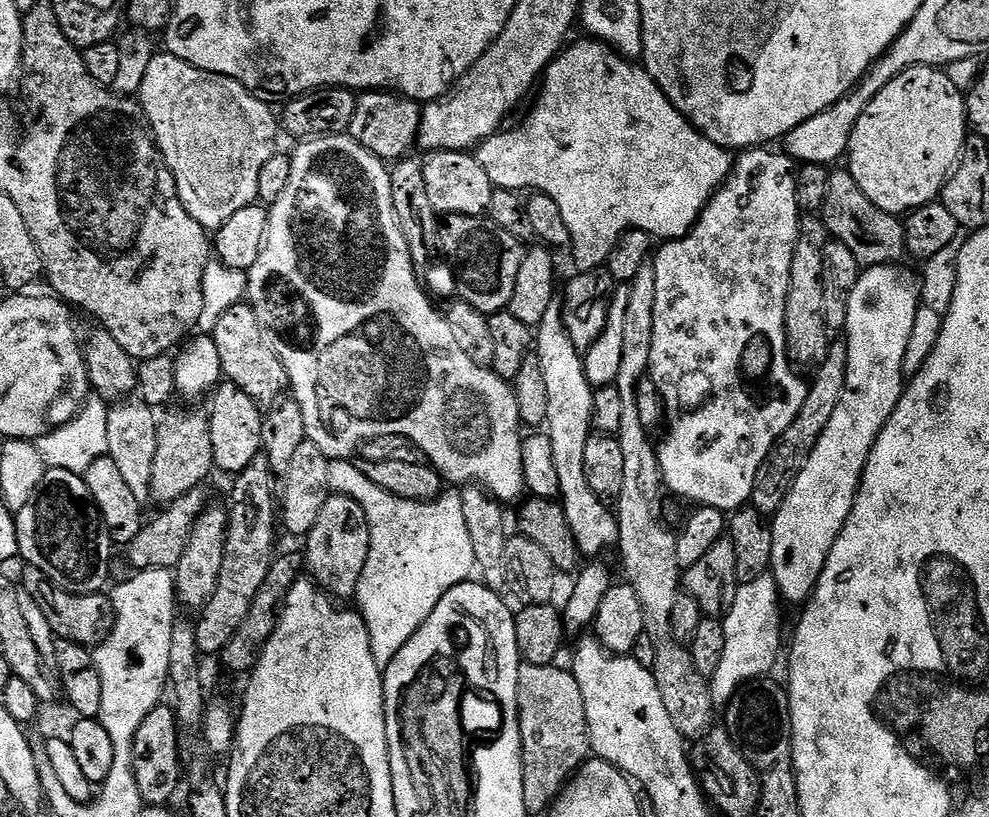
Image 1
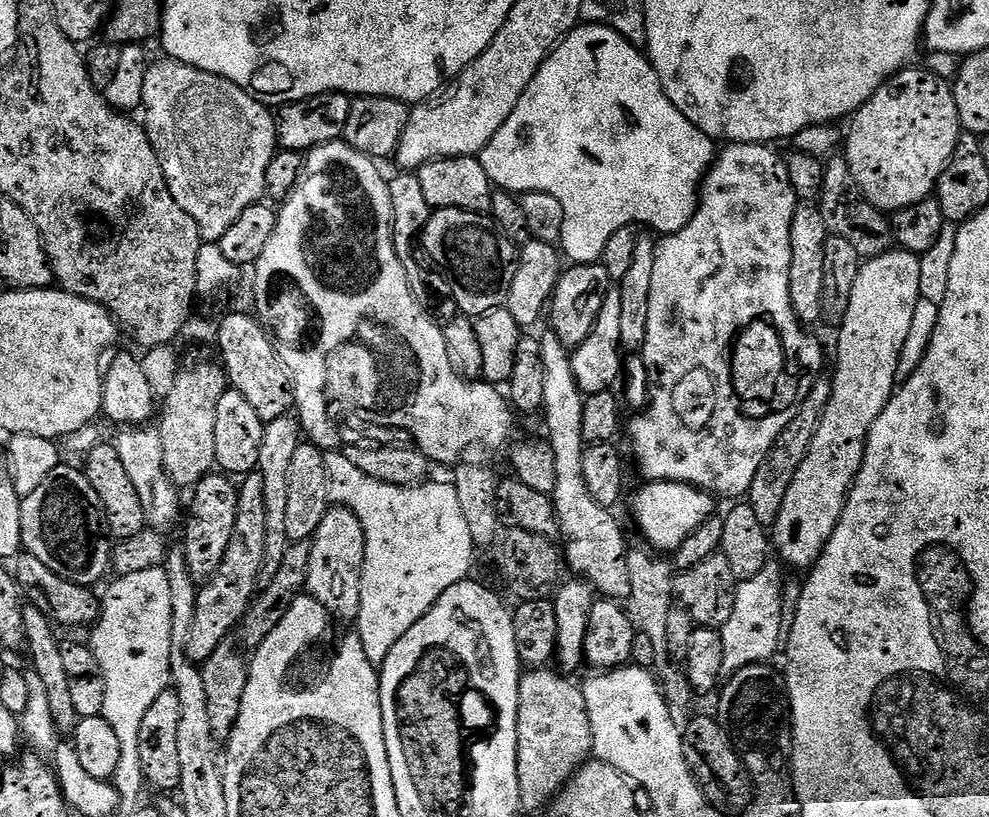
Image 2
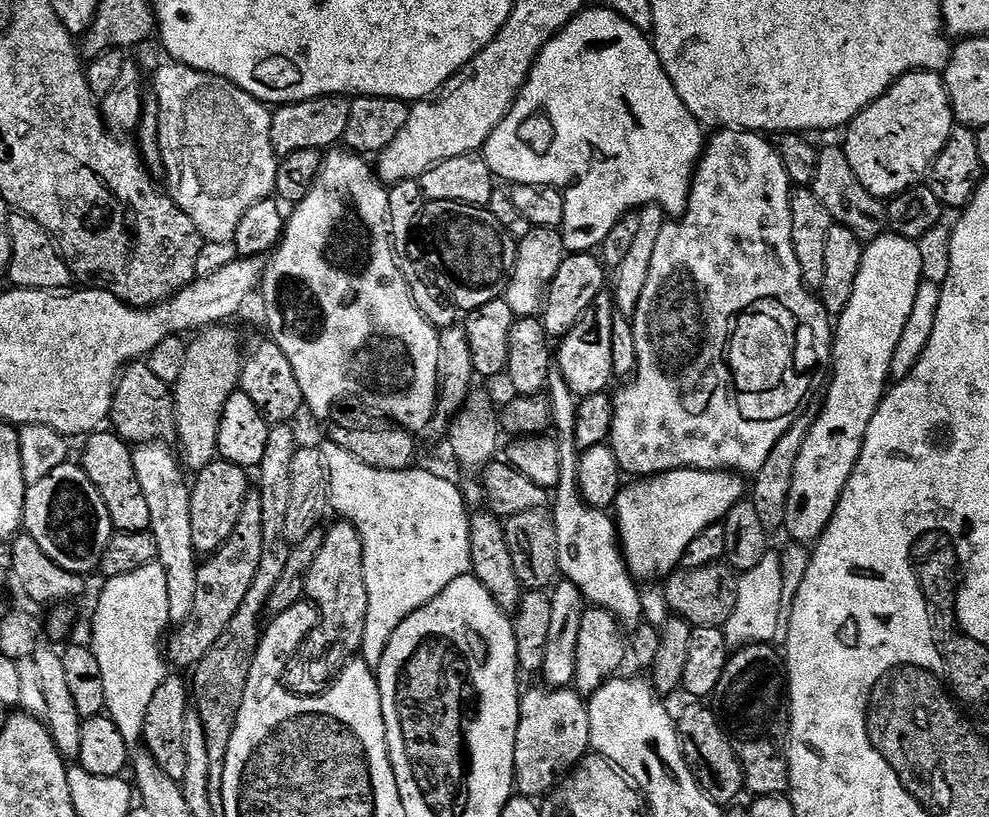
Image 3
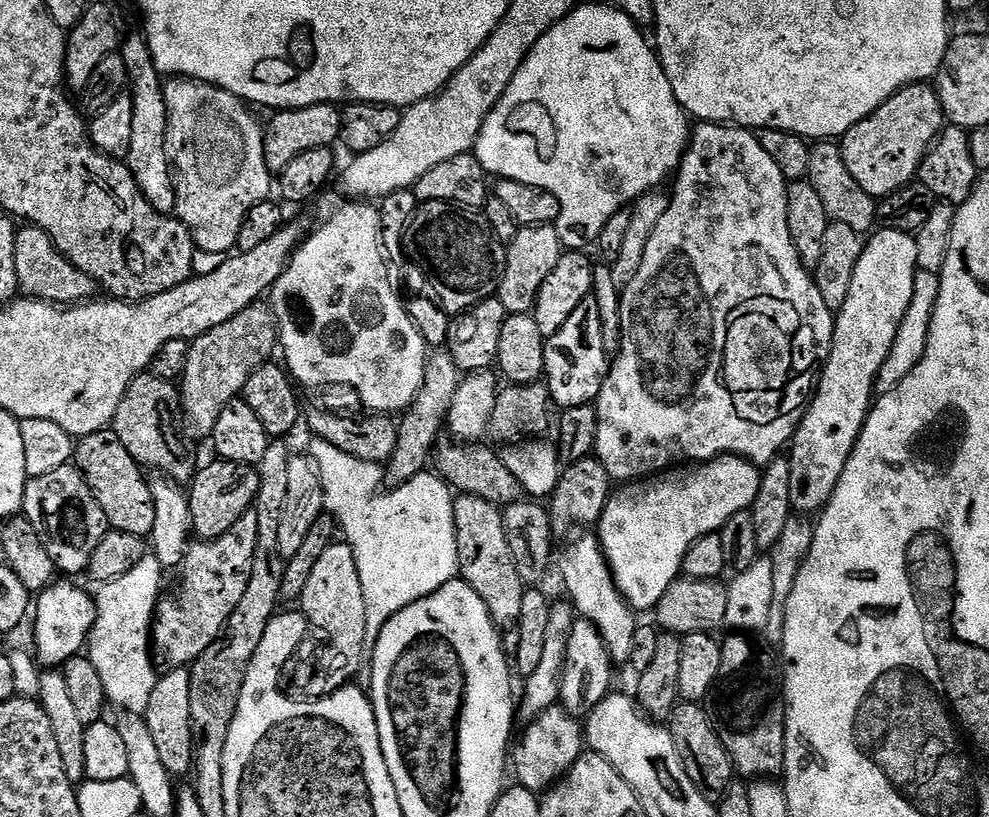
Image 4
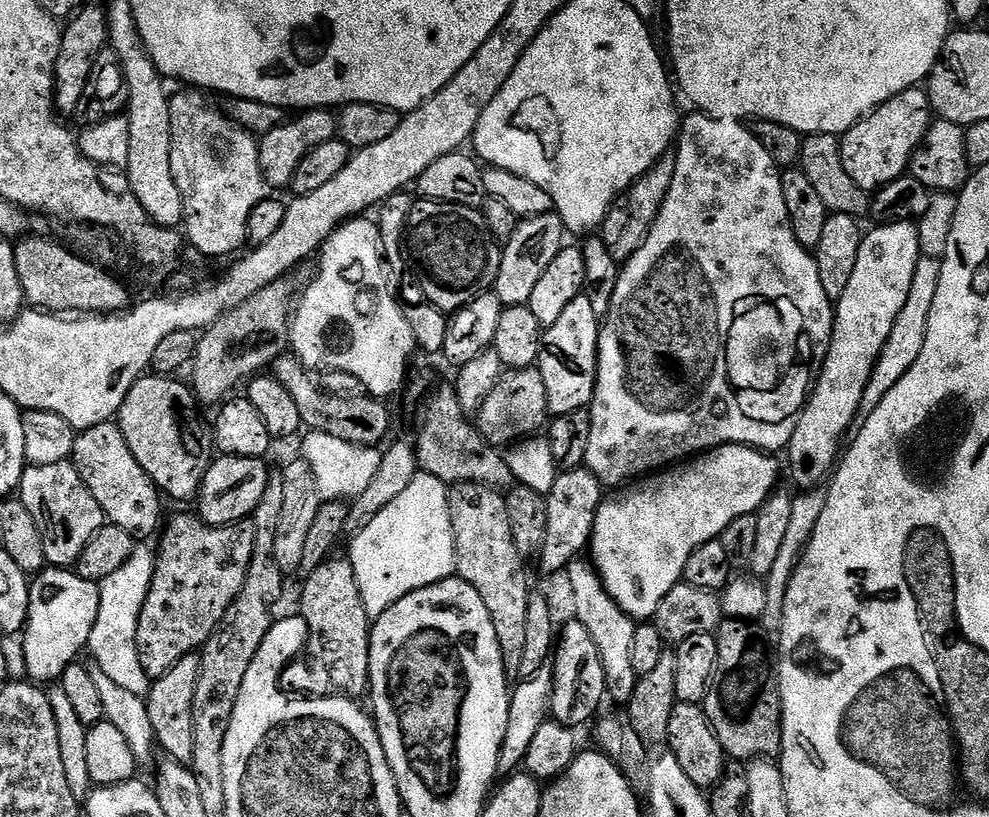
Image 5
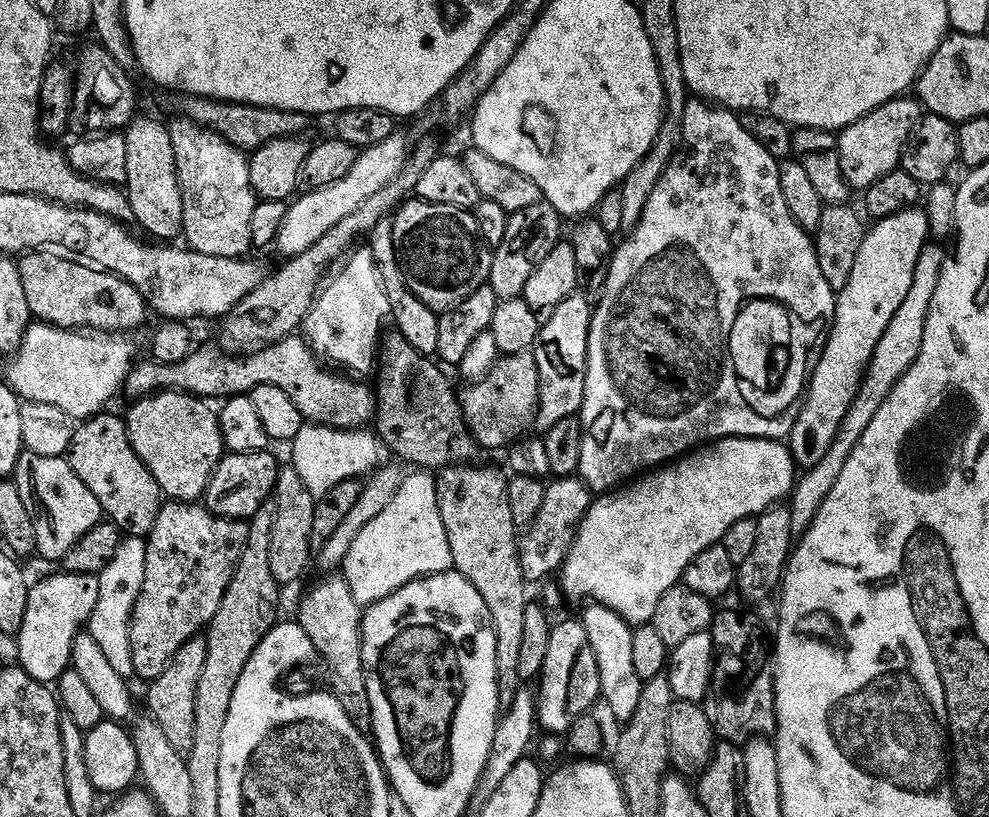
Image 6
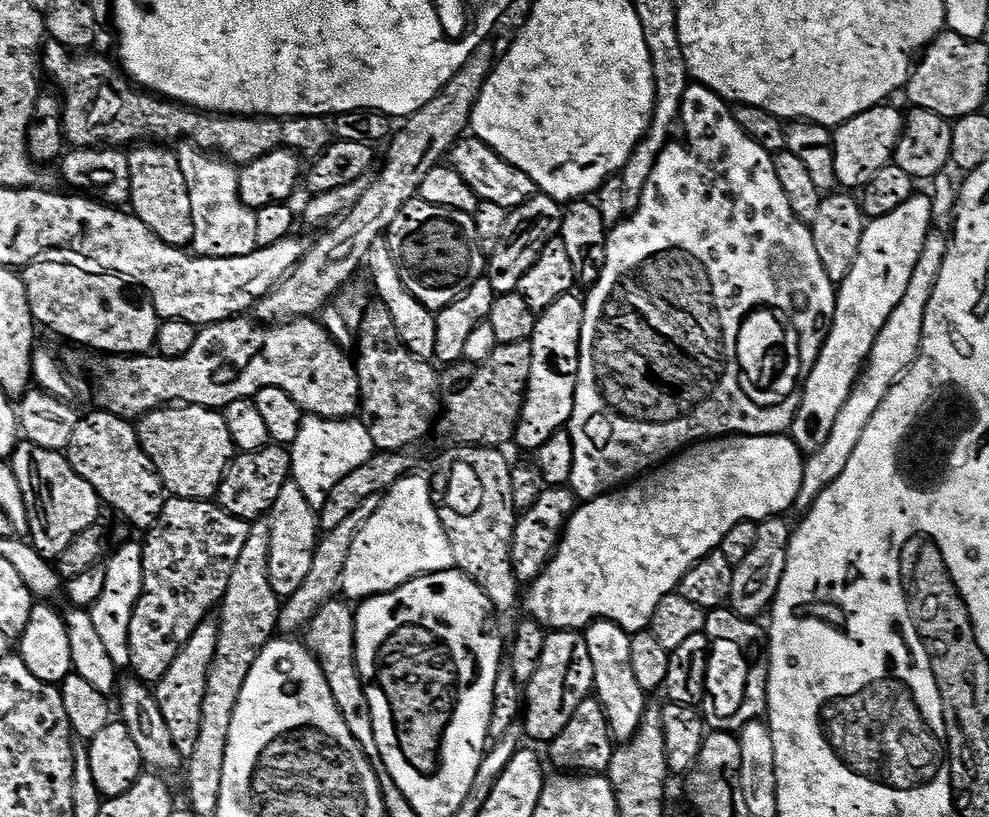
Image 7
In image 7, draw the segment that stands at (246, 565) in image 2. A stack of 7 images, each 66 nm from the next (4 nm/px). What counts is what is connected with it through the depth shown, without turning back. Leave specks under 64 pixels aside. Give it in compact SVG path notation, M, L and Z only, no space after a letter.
M177 496L165 499L164 509L158 518L158 522L154 527L147 529L145 536L148 537L142 540L144 549L142 554L144 589L134 606L134 614L130 618L130 662L128 663L128 668L135 679L141 680L146 685L154 686L160 681L162 674L166 674L166 670L170 670L170 662L174 662L174 658L178 658L178 650L182 650L182 646L186 646L190 634L194 634L194 630L198 630L198 626L211 613L208 611L211 608L213 611L214 605L223 600L226 594L226 586L230 586L230 574L234 570L234 562L238 562L238 554L242 554L242 545L246 543L246 538L250 534L251 529L252 524L249 521L242 518L234 518L234 514L222 510L220 505L212 500L191 500L190 498L178 498Z

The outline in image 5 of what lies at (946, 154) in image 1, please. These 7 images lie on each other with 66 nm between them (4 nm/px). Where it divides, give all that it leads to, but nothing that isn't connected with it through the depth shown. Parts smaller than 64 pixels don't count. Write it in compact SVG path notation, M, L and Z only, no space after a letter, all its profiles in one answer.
M923 87L908 88L890 98L840 136L842 166L846 166L846 174L850 174L850 178L869 194L894 182L909 171L914 150L922 142L933 119L932 103Z

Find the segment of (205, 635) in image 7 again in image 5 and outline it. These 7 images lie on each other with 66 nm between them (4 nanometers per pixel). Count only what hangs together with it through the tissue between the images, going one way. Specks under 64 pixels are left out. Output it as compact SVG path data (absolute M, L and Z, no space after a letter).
M193 654L174 662L162 678L151 681L146 697L150 710L150 726L154 726L156 743L159 751L169 760L180 764L191 765L194 758L194 690L198 690L198 674L200 673L200 657Z

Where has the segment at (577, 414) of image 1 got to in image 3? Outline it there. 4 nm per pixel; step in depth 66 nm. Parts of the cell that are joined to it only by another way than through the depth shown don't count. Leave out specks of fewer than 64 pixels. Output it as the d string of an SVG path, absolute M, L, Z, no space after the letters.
M553 370L548 374L548 387L546 389L546 395L548 397L549 404L552 405L551 427L554 429L554 432L556 428L557 433L555 432L555 435L558 437L558 443L560 445L560 481L558 481L558 483L556 484L556 487L554 489L554 499L551 501L550 504L552 525L554 526L554 530L558 534L558 566L560 567L560 576L563 577L563 579L569 580L570 582L574 582L574 586L578 586L578 590L584 596L585 601L587 601L587 603L591 605L591 607L601 608L602 610L608 612L611 616L615 618L615 620L617 620L617 622L620 624L621 629L634 630L644 620L644 611L642 610L642 598L640 597L642 591L641 585L637 583L632 573L629 572L628 566L624 562L624 557L622 555L621 549L618 547L618 529L616 526L615 519L613 519L613 517L609 515L609 513L603 508L591 508L582 498L582 494L580 493L580 483L576 481L576 479L578 478L578 462L580 461L580 452L578 451L575 442L575 418L578 398L570 390L568 383L564 381L564 379L562 378L562 374L558 370Z

